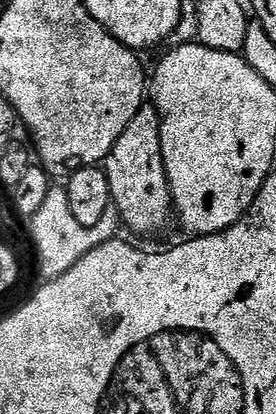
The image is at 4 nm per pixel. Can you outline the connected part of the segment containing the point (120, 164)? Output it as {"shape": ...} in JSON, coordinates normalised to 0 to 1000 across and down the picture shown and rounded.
{"shape":[[[529,251],[500,271],[500,280],[486,280],[486,290],[471,290],[457,319],[442,319],[442,329],[428,329],[413,357],[391,370],[370,408],[388,415],[399,435],[399,464],[406,466],[406,495],[417,514],[460,553],[467,546],[493,565],[565,565],[576,556],[605,551],[609,534],[627,534],[623,466],[609,452],[609,428],[587,386],[580,283],[562,254]]]}

